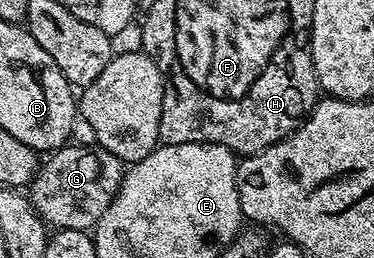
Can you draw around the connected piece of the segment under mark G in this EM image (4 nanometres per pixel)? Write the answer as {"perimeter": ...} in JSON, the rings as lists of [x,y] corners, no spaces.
{"perimeter":[[[77,144],[61,146],[51,155],[48,163],[41,165],[36,171],[36,177],[30,183],[30,197],[32,207],[40,213],[49,227],[56,230],[83,230],[91,231],[97,220],[110,208],[114,196],[124,179],[125,163],[118,160],[110,152],[99,148],[85,148]]]}

